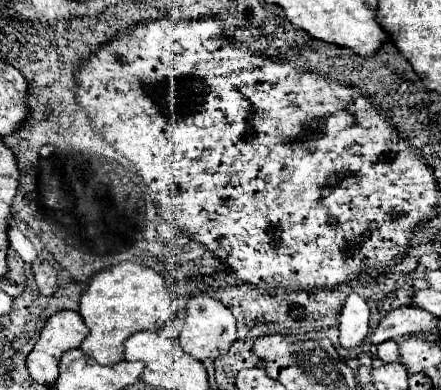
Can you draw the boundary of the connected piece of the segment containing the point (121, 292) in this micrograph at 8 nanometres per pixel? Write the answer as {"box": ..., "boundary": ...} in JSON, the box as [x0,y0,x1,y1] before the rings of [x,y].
{"box":[80,262,178,366],"boundary":[[[120,262],[120,264],[116,264],[116,266],[108,268],[108,270],[98,272],[90,280],[88,288],[82,292],[82,298],[80,298],[80,316],[86,322],[86,326],[90,328],[90,334],[82,342],[80,348],[88,356],[92,356],[98,364],[112,366],[112,364],[124,360],[124,342],[126,342],[128,336],[132,336],[132,334],[136,334],[140,330],[162,328],[176,312],[178,312],[178,298],[172,294],[170,284],[158,272],[154,272],[148,266],[134,264],[134,262]]]}

